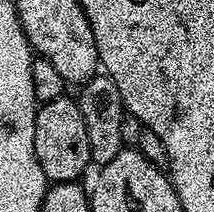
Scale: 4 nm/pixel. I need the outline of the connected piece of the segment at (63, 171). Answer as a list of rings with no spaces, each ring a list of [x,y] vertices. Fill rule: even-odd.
[[[64,95],[53,99],[52,101],[42,102],[35,110],[35,130],[33,131],[33,147],[37,151],[37,163],[41,163],[41,171],[45,171],[48,182],[58,183],[60,181],[74,181],[80,180],[79,176],[86,171],[87,168],[92,168],[93,162],[91,160],[91,152],[89,151],[89,131],[85,131],[85,115],[81,115],[81,107],[78,100],[74,96]]]

